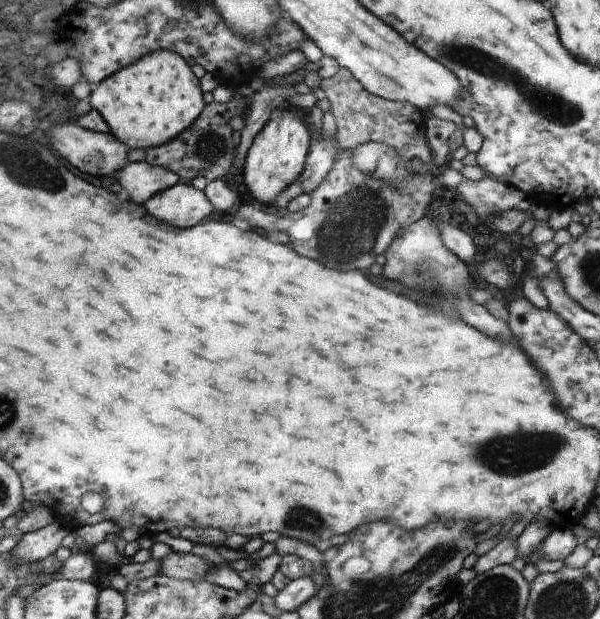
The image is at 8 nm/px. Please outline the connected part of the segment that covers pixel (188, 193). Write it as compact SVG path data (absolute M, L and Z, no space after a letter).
M186 183L153 195L144 203L151 217L159 217L161 221L169 221L167 225L177 229L189 229L201 224L214 210L203 191Z

